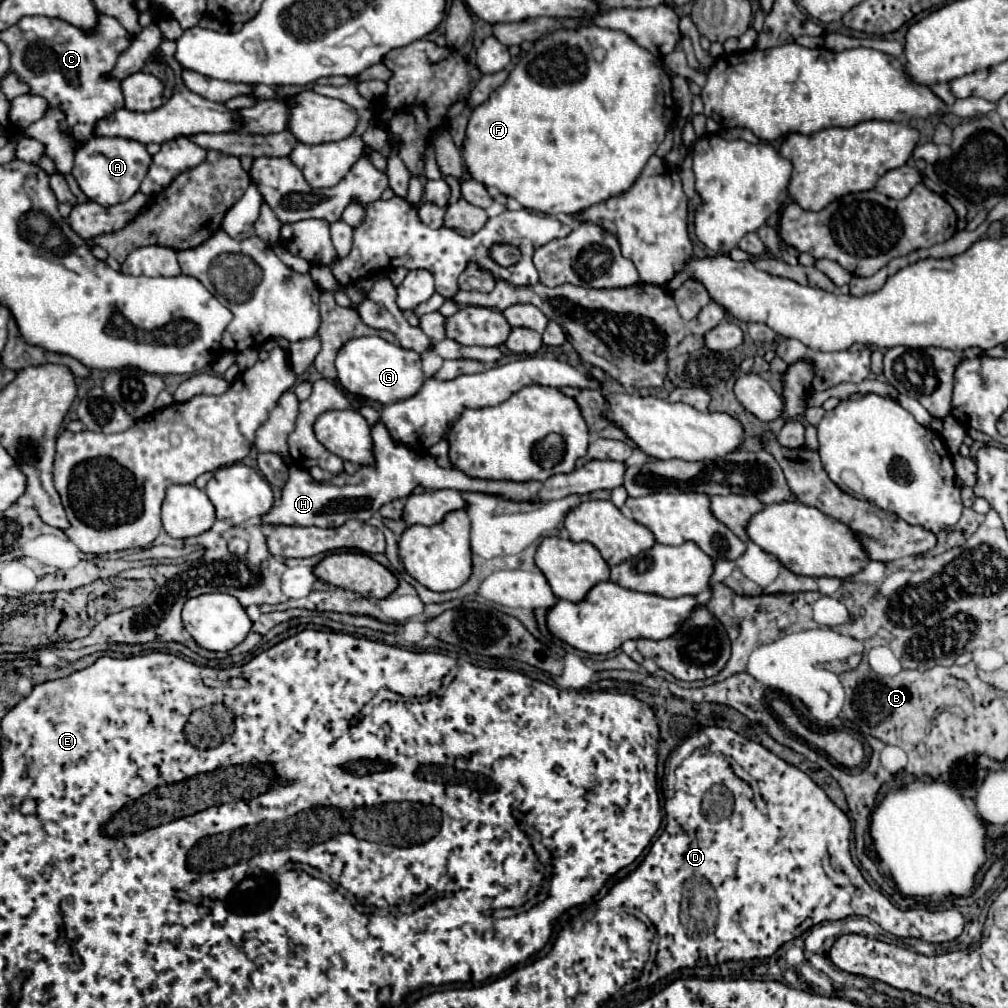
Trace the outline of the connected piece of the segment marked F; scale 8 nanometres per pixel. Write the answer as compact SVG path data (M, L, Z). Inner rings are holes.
M589 25L579 31L561 29L557 33L549 33L549 35L541 37L539 41L535 41L535 47L529 53L521 55L519 63L513 67L507 81L497 91L493 91L493 95L489 95L489 99L485 103L477 105L471 111L461 155L463 155L467 171L471 173L471 177L475 181L483 183L485 187L497 187L507 197L515 197L521 203L521 207L535 209L535 211L549 213L549 215L557 215L557 213L573 215L591 205L597 205L613 195L627 191L633 185L633 181L637 179L637 175L643 171L647 159L657 151L657 147L663 141L665 131L671 127L671 121L675 115L677 115L677 107L675 107L675 101L671 95L671 79L665 73L661 61L655 55L651 55L649 51L645 51L643 47L639 47L629 35L625 35L621 31L601 29L597 25ZM595 47L605 47L605 51L607 51L605 61L595 61L591 57L591 51Z

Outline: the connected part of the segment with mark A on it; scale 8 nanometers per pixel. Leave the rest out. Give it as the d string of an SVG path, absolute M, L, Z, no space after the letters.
M101 137L101 139L91 139L79 151L75 151L75 167L71 173L77 179L81 191L91 201L109 207L131 199L139 191L139 185L147 175L149 165L151 165L151 155L147 153L143 143L131 139Z

